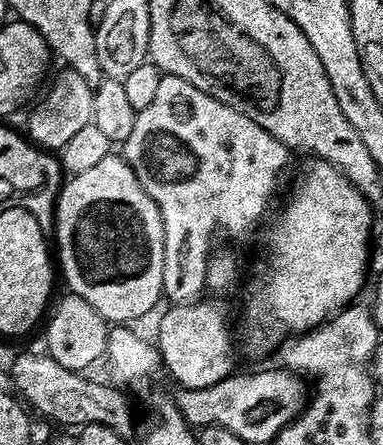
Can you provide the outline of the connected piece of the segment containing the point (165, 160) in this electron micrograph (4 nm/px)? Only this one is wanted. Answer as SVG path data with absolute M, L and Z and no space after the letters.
M175 75L162 76L156 92L156 98L153 99L152 105L148 105L148 109L138 113L136 126L132 128L128 141L121 144L120 154L128 166L136 173L144 193L148 193L148 197L152 197L152 201L156 201L156 205L160 209L160 217L164 221L164 285L162 286L162 294L167 300L170 298L169 302L174 305L185 305L197 300L201 296L198 294L203 294L206 286L206 262L210 254L212 254L210 238L218 230L227 231L232 238L238 239L241 235L248 234L262 218L264 218L263 220L267 218L266 210L269 209L270 202L274 199L274 190L278 187L278 178L281 177L282 170L286 167L286 162L292 158L288 148L280 141L276 141L276 137L269 135L263 127L256 125L256 121L252 121L252 117L244 117L244 113L232 109L227 103L216 101L216 97L196 89L196 85L192 85Z

